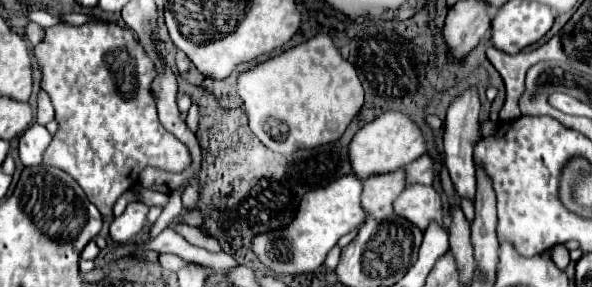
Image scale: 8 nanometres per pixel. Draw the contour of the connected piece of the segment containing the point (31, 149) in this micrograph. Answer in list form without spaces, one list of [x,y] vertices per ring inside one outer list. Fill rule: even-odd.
[[[33,124],[25,130],[19,140],[19,158],[23,166],[39,166],[43,162],[43,154],[51,144],[51,134],[41,124]]]

